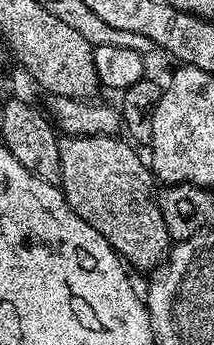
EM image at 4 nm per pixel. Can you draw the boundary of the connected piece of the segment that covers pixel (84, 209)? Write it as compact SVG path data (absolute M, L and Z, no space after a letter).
M110 134L64 137L59 144L58 185L69 208L97 228L128 267L151 272L167 261L173 239L161 216L157 179L134 149L130 141Z

